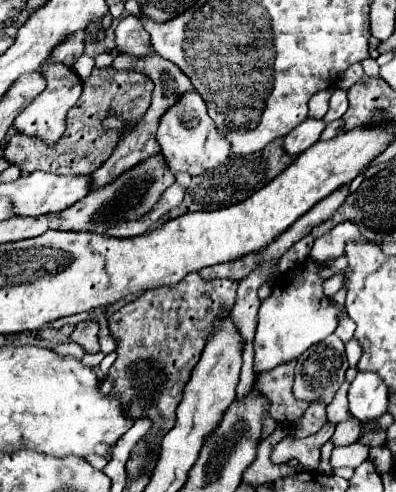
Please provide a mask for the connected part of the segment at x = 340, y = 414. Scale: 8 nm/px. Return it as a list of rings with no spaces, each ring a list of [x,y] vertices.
[[[344,382],[340,386],[340,392],[336,392],[336,398],[328,404],[328,420],[332,424],[338,424],[338,422],[344,422],[348,420],[352,414],[348,410],[348,398],[346,398],[346,392],[348,392],[348,386],[350,382]]]

